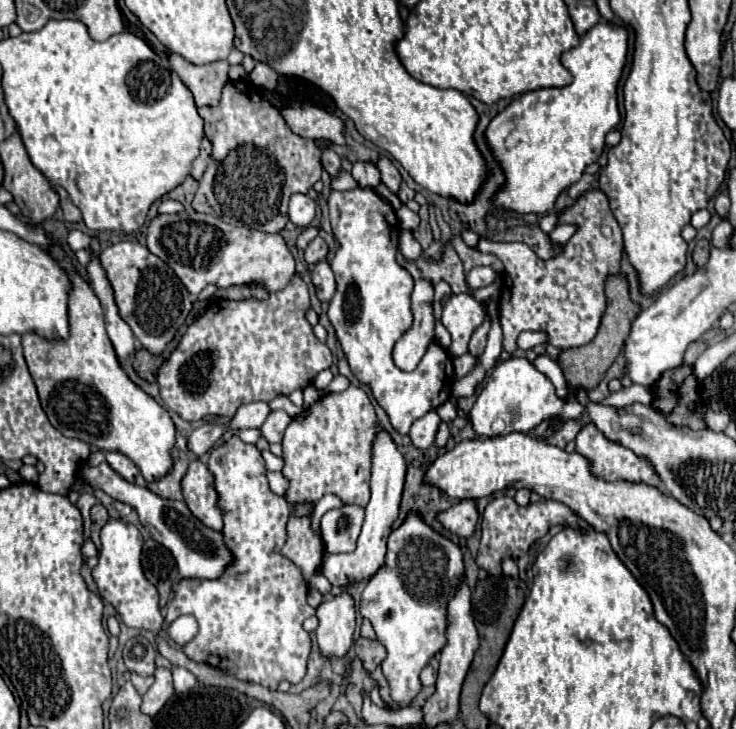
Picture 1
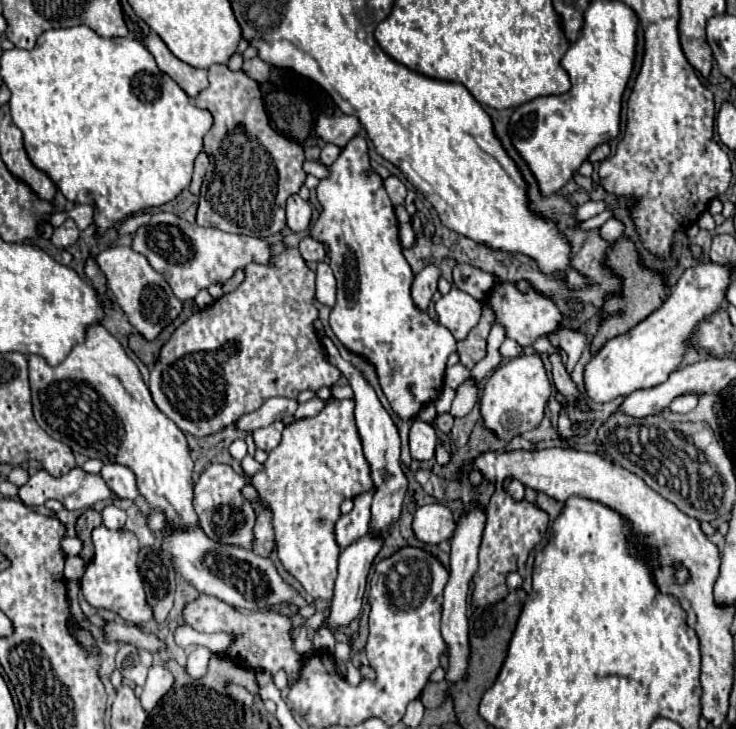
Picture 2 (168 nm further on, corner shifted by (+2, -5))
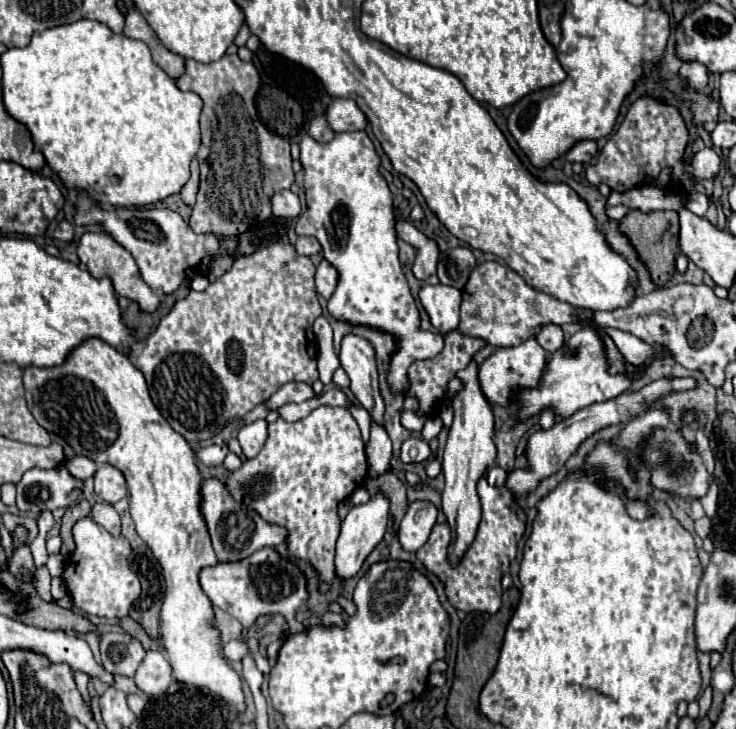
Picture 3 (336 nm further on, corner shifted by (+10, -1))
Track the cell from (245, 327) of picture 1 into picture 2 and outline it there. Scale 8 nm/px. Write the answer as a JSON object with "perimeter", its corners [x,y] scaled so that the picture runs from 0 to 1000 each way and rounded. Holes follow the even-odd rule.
{"perimeter":[[[389,339],[380,350],[372,350],[364,364],[342,361],[332,366],[332,374],[334,383],[323,396],[302,405],[285,421],[261,429],[231,460],[204,512],[201,531],[212,558],[250,594],[264,599],[280,599],[304,591],[332,567],[353,561],[353,556],[359,556],[359,550],[367,545],[405,545],[416,534],[432,536],[440,528],[454,528],[465,514],[454,501],[446,498],[435,465],[429,468],[429,374],[416,364],[408,344],[402,339]]]}

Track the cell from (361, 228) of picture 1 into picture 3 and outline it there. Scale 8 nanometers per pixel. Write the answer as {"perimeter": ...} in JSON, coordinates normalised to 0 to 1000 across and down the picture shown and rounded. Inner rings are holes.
{"perimeter":[[[495,180],[457,182],[446,199],[435,199],[421,185],[413,185],[408,193],[408,224],[413,229],[413,262],[416,262],[418,287],[408,298],[405,320],[416,322],[421,306],[440,309],[448,325],[448,336],[440,339],[440,353],[459,372],[459,391],[454,405],[446,410],[446,427],[459,440],[470,440],[478,446],[497,446],[519,457],[527,457],[538,465],[538,481],[530,487],[530,506],[524,520],[533,539],[552,539],[557,528],[554,520],[557,501],[571,492],[590,492],[603,476],[603,462],[598,457],[571,451],[571,429],[541,358],[533,267],[527,262],[522,243],[514,237],[516,218],[508,207],[508,199]]]}

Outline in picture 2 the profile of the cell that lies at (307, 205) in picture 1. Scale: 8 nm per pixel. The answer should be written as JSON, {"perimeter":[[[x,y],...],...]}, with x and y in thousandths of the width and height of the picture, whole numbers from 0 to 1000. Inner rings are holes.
{"perimeter":[[[394,267],[389,276],[389,309],[397,317],[413,317],[421,309],[421,298],[421,281],[413,273],[408,273],[408,267]]]}

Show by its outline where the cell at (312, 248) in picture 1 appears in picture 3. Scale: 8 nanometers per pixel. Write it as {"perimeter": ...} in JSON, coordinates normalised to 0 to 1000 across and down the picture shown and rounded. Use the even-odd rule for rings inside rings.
{"perimeter":[[[405,325],[402,344],[408,350],[418,350],[421,353],[421,350],[432,350],[438,344],[438,339],[435,339],[435,333],[432,333],[429,325]]]}

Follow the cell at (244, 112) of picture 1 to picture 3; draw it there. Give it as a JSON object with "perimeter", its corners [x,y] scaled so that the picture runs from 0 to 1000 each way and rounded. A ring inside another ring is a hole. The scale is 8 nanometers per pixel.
{"perimeter":[[[304,75],[288,86],[269,86],[264,81],[253,84],[250,106],[239,108],[245,125],[261,125],[274,133],[277,150],[272,163],[272,182],[274,199],[269,207],[272,224],[272,259],[266,267],[266,278],[258,295],[258,311],[264,320],[293,320],[299,325],[326,322],[337,317],[345,306],[364,303],[370,298],[370,267],[380,259],[391,259],[399,251],[397,218],[394,218],[394,196],[372,182],[367,182],[348,152],[345,130],[353,119],[351,97],[342,86],[326,84],[323,75]]]}

